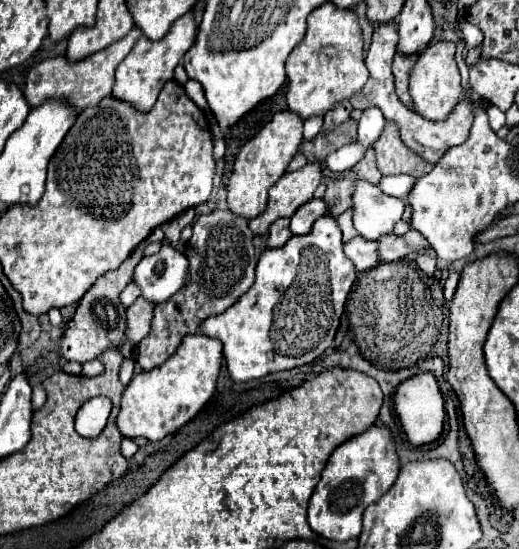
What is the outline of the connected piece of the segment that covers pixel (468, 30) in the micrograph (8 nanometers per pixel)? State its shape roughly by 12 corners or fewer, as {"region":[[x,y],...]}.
{"region":[[462,22],[462,34],[468,48],[478,48],[482,32],[470,22]]}

